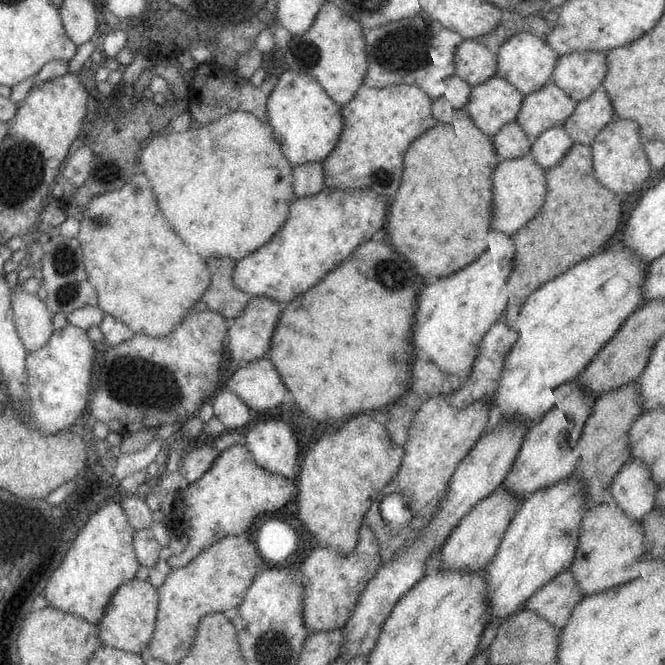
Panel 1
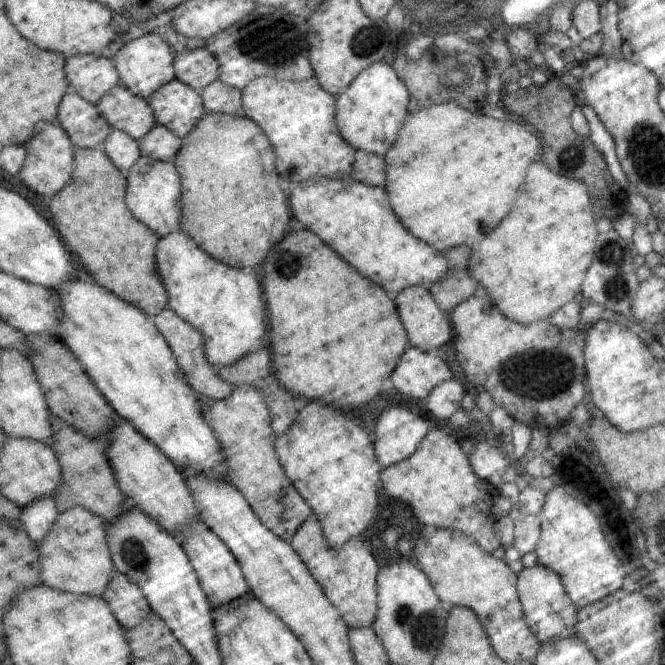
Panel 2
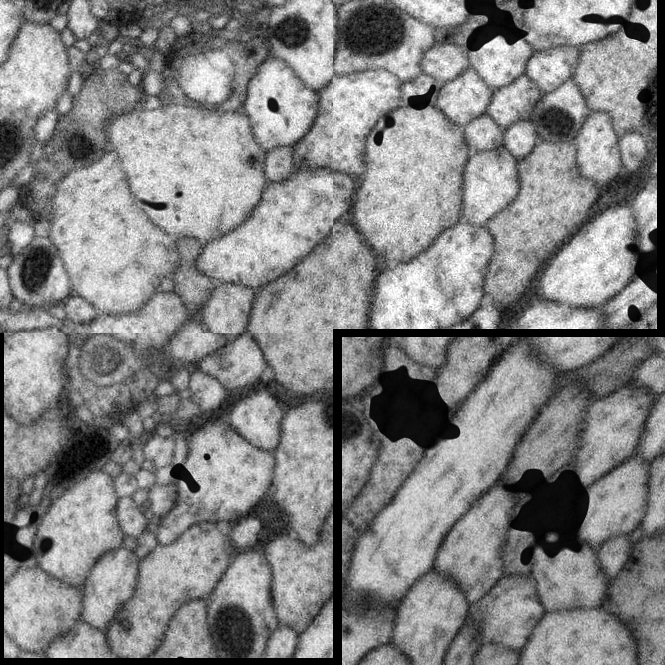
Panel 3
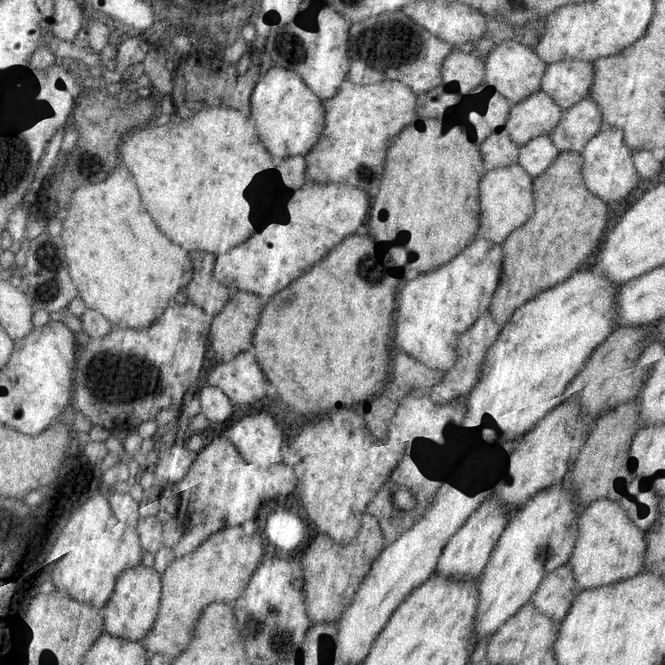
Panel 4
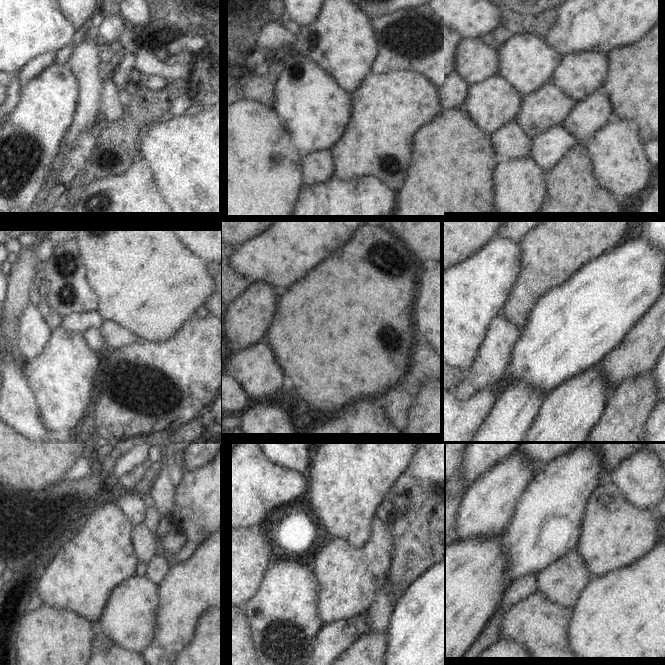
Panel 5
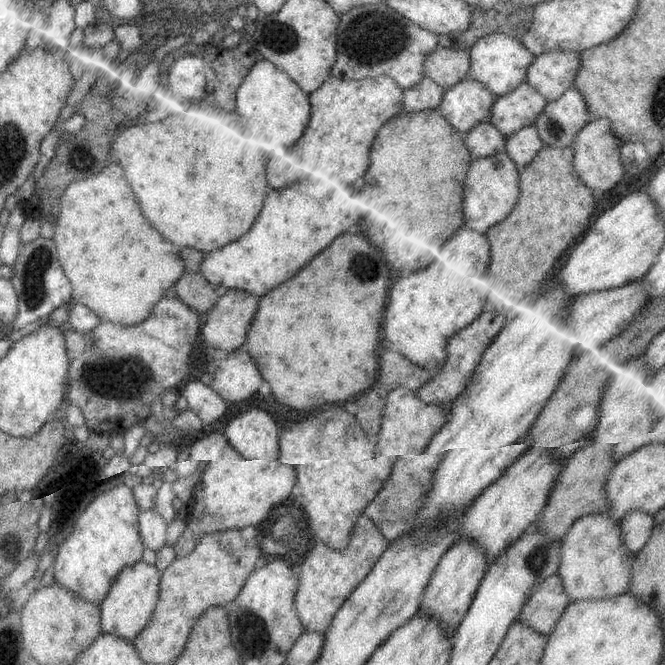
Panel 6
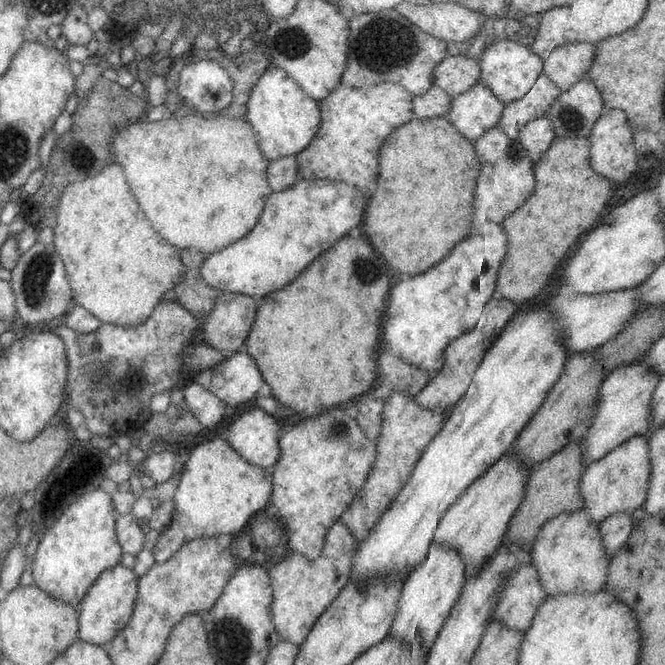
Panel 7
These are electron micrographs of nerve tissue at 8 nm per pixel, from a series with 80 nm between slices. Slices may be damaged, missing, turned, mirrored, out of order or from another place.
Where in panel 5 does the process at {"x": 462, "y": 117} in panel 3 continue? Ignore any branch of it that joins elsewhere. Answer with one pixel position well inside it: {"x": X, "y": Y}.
{"x": 492, "y": 103}

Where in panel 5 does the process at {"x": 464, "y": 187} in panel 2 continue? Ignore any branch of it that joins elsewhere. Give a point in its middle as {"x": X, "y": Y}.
{"x": 235, "y": 176}

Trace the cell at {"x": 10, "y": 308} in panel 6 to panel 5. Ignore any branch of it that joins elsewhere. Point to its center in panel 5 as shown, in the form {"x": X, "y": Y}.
{"x": 33, "y": 334}

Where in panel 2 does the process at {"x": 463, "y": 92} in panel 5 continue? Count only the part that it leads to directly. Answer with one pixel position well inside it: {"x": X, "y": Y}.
{"x": 219, "y": 98}

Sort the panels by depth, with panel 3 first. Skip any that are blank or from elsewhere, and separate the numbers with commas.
3, 7, 6, 2, 4, 1, 5

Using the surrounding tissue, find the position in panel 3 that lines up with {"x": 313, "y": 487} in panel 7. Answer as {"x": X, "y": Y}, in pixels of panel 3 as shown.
{"x": 319, "y": 472}

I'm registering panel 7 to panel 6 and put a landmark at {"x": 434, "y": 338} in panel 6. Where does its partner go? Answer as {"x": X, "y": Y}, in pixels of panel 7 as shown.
{"x": 440, "y": 342}

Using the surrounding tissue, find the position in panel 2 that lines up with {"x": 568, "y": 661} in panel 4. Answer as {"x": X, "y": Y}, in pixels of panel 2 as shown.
{"x": 106, "y": 664}

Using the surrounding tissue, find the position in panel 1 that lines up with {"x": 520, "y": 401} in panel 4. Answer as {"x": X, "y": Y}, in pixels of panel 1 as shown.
{"x": 533, "y": 404}

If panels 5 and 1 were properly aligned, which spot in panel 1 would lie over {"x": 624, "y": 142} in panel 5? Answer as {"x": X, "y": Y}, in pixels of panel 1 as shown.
{"x": 628, "y": 145}

